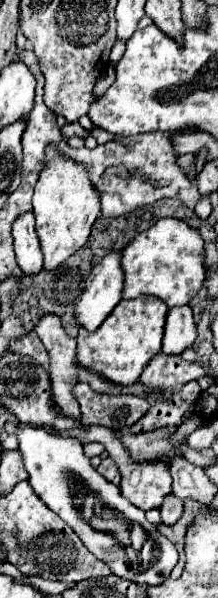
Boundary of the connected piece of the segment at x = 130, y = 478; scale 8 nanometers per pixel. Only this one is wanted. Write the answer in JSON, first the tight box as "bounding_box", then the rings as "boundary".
{"bounding_box":[62,426,172,510],"boundary":[[[90,426],[88,430],[82,430],[82,428],[76,428],[76,430],[68,430],[68,432],[62,432],[66,436],[76,436],[82,444],[88,444],[88,442],[100,442],[104,444],[106,452],[110,454],[110,458],[118,464],[120,468],[120,474],[122,474],[122,494],[138,508],[142,510],[148,510],[148,508],[158,508],[162,504],[162,498],[166,494],[172,492],[172,478],[170,478],[170,462],[168,458],[158,458],[154,462],[136,462],[134,458],[130,458],[130,452],[122,446],[122,440],[116,436],[114,430],[110,428],[104,428],[104,426]]]}

